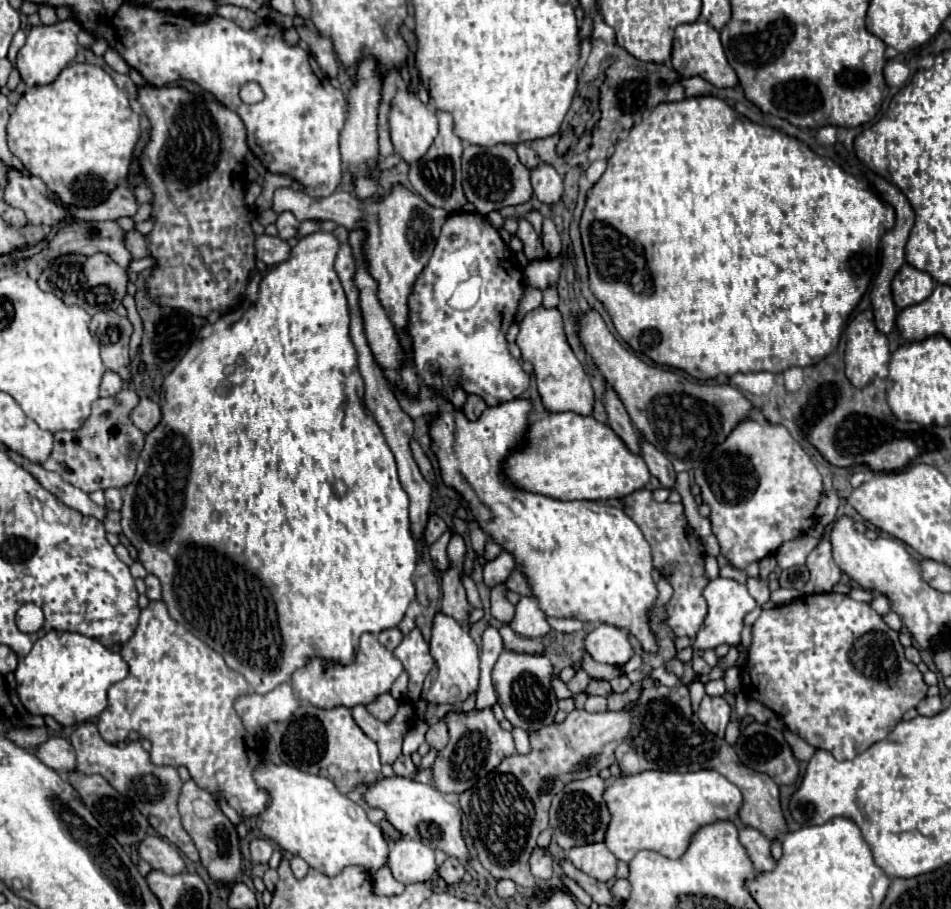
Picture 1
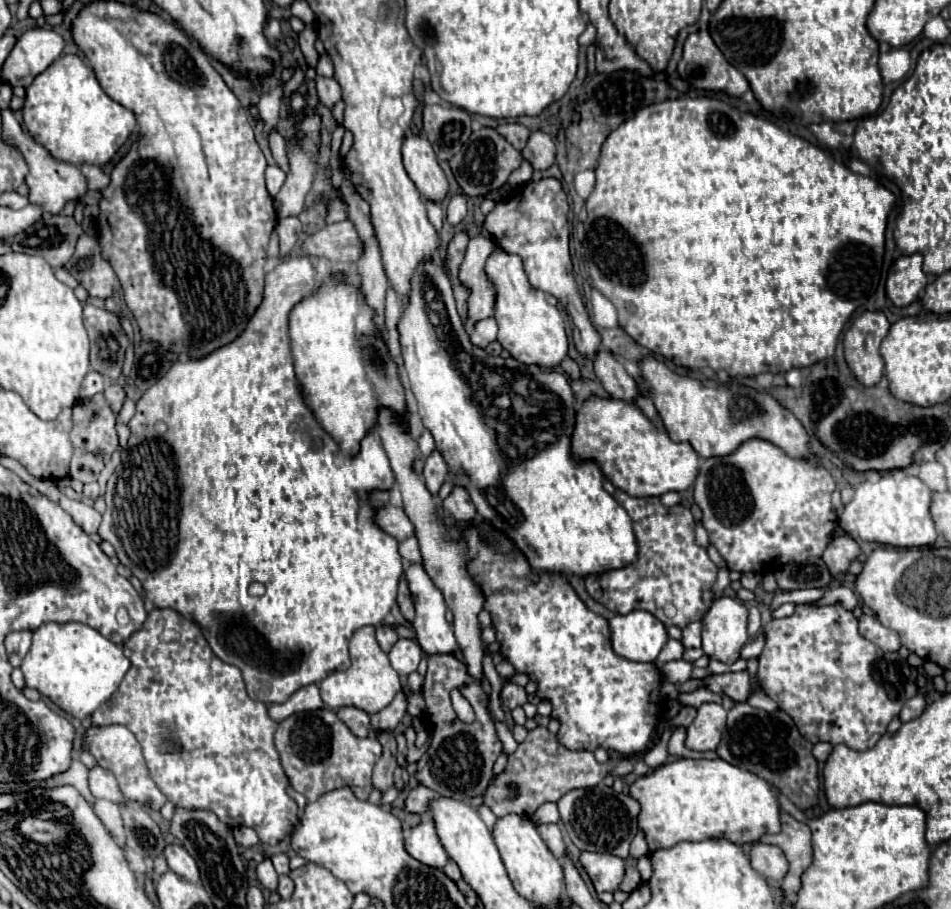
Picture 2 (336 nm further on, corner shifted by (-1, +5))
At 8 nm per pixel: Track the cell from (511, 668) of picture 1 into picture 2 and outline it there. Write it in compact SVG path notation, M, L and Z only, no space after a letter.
M505 683L503 689L501 689L501 701L505 707L509 709L515 709L515 707L521 707L527 703L527 691L525 687L517 685L517 683Z

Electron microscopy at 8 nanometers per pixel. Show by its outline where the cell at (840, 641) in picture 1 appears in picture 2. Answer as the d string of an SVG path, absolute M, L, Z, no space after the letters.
M801 603L795 605L795 613L791 617L783 617L783 619L771 619L769 623L765 623L763 627L763 635L765 635L765 647L763 653L757 657L759 659L759 671L757 671L757 681L763 687L763 691L779 705L781 711L785 711L793 723L797 725L797 729L801 731L801 735L811 741L811 743L819 743L819 741L827 741L831 745L839 745L845 743L849 749L853 751L865 751L875 747L875 743L885 735L887 725L893 717L899 715L901 707L905 705L907 699L911 699L917 693L917 669L911 667L909 663L905 663L899 653L885 653L881 647L877 647L875 643L871 643L869 639L865 639L859 633L859 621L857 617L847 611L841 603L833 603L833 605L809 605L809 603Z

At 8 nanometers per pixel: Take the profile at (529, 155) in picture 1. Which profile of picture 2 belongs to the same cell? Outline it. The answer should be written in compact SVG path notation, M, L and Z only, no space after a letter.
M503 123L497 127L497 131L513 145L517 147L517 151L521 151L529 139L529 129L521 123Z

